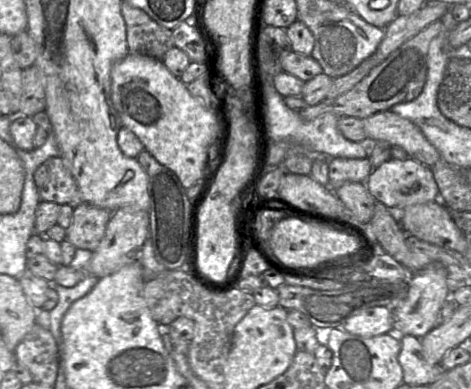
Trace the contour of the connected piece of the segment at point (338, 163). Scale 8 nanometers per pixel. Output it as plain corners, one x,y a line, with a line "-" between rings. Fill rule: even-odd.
329,158
329,183
328,186
333,191
345,182
365,183
372,171
369,158
364,159
345,159

